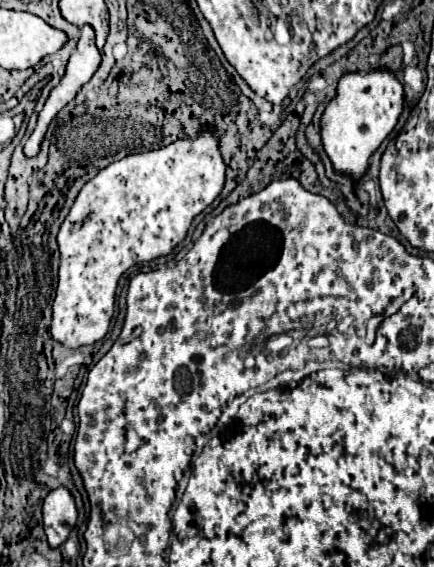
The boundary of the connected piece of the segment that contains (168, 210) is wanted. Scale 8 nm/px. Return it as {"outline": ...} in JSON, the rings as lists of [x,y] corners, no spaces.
{"outline":[[[206,131],[196,139],[180,139],[158,151],[128,155],[90,179],[80,189],[56,237],[60,271],[52,305],[52,337],[70,349],[104,339],[122,273],[136,263],[168,255],[182,243],[192,219],[220,195],[224,171],[218,139]]]}

